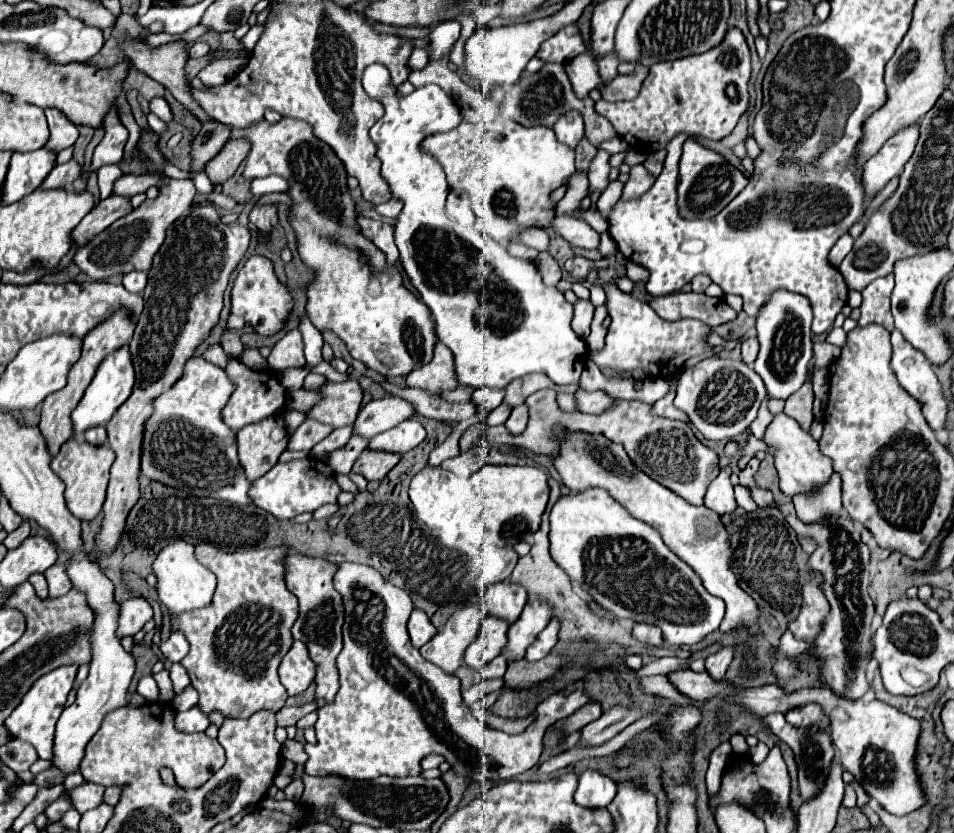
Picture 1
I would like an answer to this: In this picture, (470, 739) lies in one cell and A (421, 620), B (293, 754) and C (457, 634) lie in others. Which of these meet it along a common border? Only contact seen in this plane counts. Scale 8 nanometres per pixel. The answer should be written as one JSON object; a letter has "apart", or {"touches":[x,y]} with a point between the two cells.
{"A":{"touches":[408,632]},"B":{"touches":[306,754]},"C":{"touches":[434,663]}}

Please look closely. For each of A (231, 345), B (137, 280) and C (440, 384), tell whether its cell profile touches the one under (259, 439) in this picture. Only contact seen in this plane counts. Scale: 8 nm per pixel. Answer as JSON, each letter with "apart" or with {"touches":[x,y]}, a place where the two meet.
{"A":"apart","B":"apart","C":"apart"}

